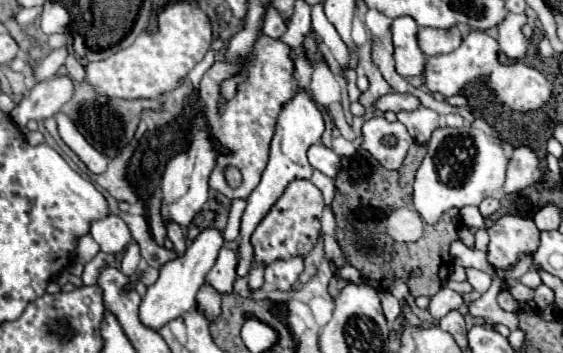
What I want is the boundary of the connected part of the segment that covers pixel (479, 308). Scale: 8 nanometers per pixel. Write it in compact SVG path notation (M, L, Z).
M492 288L490 290L490 300L476 300L468 306L468 312L472 316L480 316L480 318L488 318L492 322L498 322L498 324L504 324L508 326L510 330L516 330L518 328L518 316L516 314L510 314L510 312L504 312L498 302L496 302L496 296L498 296L498 288Z

